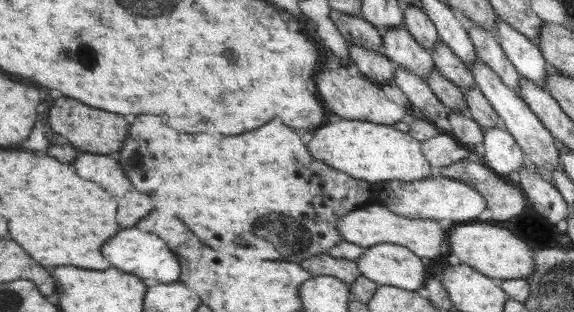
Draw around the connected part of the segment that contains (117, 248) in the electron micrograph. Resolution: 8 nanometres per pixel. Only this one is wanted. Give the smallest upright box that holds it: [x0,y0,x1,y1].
[104,228,181,284]

